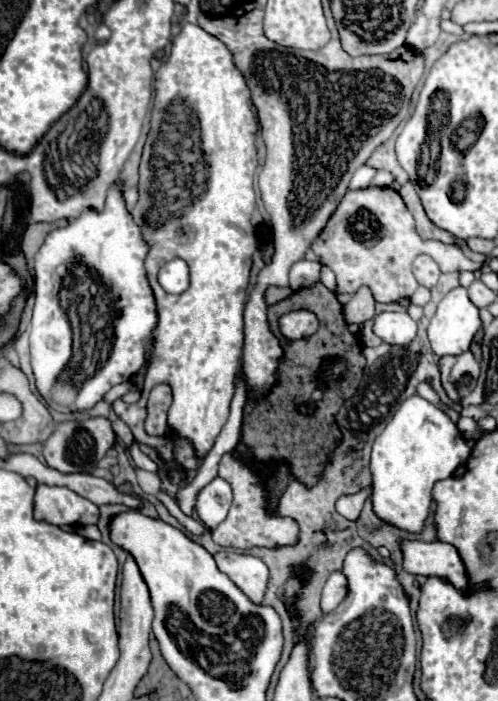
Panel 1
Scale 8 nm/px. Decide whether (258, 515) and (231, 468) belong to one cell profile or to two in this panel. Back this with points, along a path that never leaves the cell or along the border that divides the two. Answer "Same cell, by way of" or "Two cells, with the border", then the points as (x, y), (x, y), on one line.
Same cell, by way of (242, 492)

